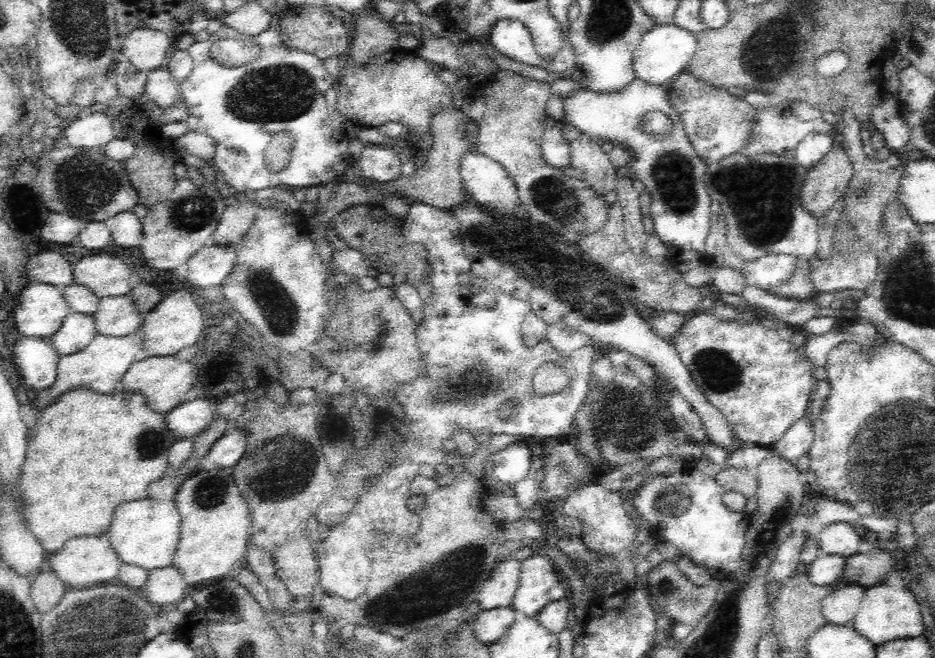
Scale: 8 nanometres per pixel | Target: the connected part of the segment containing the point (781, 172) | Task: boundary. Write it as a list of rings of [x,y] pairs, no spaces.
[[[740,151],[708,164],[703,181],[712,200],[726,204],[720,206],[720,215],[725,219],[727,245],[738,258],[756,260],[769,254],[787,254],[804,257],[810,262],[816,259],[819,226],[817,219],[802,207],[800,200],[800,190],[807,172],[808,169],[800,166],[794,156],[772,152],[748,156]]]

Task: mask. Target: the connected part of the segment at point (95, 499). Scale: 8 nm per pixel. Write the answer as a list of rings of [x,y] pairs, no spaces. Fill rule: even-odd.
[[[76,388],[58,396],[54,402],[43,408],[41,412],[42,417],[36,426],[28,430],[28,449],[24,466],[22,466],[22,474],[20,474],[19,496],[24,502],[22,514],[28,520],[27,525],[40,541],[44,551],[52,554],[59,552],[64,546],[64,542],[68,542],[70,538],[78,538],[78,536],[103,536],[106,530],[108,530],[108,526],[110,526],[110,520],[112,520],[112,514],[114,514],[116,506],[120,506],[124,502],[146,498],[148,496],[148,486],[154,480],[161,479],[164,471],[168,468],[168,450],[174,445],[174,442],[177,442],[177,439],[172,436],[172,432],[168,429],[165,416],[153,412],[151,408],[148,408],[144,396],[138,392],[126,392],[119,388],[116,388],[110,394],[100,394],[89,388]]]

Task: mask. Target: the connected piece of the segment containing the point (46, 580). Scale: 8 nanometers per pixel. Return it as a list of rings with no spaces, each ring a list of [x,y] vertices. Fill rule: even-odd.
[[[52,571],[39,572],[31,582],[30,596],[42,615],[56,608],[67,590],[66,585]]]

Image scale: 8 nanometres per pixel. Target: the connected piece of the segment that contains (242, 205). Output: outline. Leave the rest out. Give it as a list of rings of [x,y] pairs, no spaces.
[[[234,201],[226,205],[214,232],[211,244],[235,248],[248,232],[258,206],[254,202]]]

